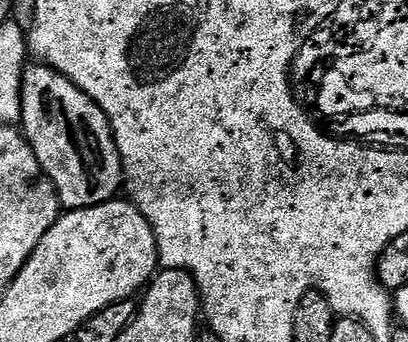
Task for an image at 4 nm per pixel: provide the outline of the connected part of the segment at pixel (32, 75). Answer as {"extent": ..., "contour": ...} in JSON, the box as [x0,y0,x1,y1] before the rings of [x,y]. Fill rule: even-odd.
{"extent":[20,62,124,209],"contour":[[[32,62],[24,69],[24,75],[20,77],[20,124],[22,125],[22,135],[28,144],[34,150],[34,154],[38,158],[38,162],[42,166],[42,170],[50,178],[50,182],[56,187],[56,193],[60,199],[61,205],[65,209],[89,208],[90,206],[98,206],[107,200],[117,199],[119,190],[121,191],[124,184],[124,167],[120,161],[120,155],[116,149],[116,139],[112,136],[112,127],[106,118],[106,114],[98,107],[93,100],[90,99],[85,92],[78,86],[74,86],[74,82],[70,82],[70,78],[66,78],[58,70],[54,70],[47,62]]]}

